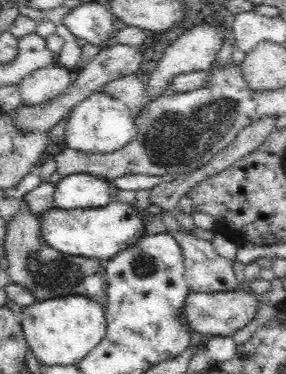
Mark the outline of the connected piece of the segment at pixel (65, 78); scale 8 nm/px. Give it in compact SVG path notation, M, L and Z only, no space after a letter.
M58 64L40 67L25 75L19 84L23 106L35 106L61 94L69 85L71 72Z

